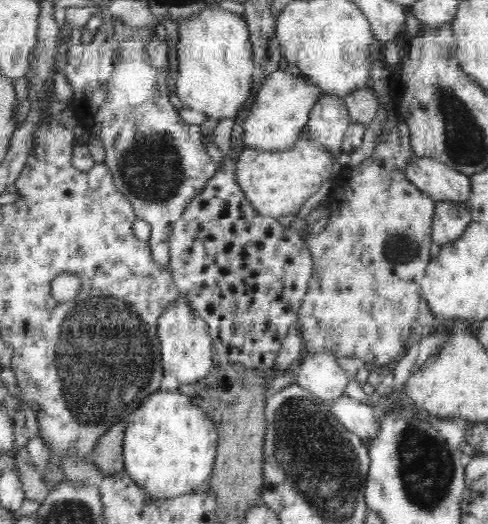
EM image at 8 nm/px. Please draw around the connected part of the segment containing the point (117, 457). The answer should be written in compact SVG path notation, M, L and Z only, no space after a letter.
M118 420L97 439L91 459L95 460L104 476L124 469L123 438L126 428L127 421Z

